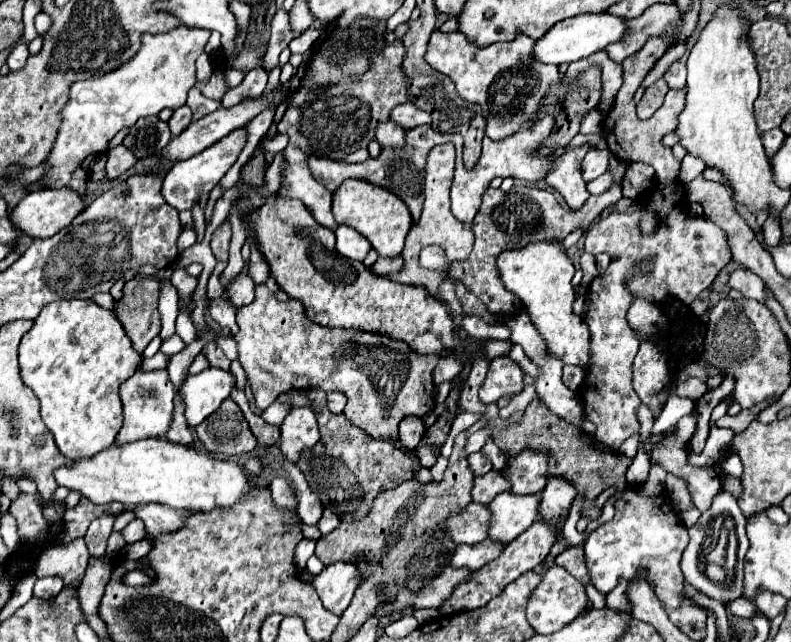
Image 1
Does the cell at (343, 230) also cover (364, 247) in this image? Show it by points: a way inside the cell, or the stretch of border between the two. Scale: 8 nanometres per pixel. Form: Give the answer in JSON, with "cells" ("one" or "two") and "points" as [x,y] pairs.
{"cells":"one","points":[[356,238]]}

